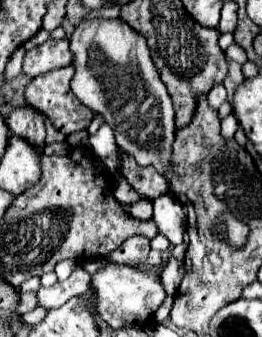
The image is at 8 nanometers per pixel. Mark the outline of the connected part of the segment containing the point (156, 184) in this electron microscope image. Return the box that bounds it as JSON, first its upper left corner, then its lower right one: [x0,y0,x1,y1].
[121,152,169,200]

